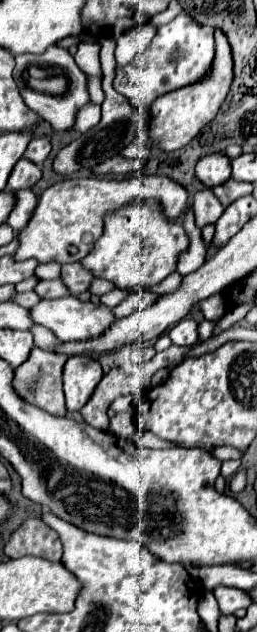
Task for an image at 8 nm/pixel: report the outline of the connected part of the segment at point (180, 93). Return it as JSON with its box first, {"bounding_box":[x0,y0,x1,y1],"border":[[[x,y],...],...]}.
{"bounding_box":[149,27,233,151],"border":[[[217,27],[215,29],[215,59],[211,63],[211,69],[207,71],[205,77],[199,81],[179,87],[175,91],[169,91],[161,95],[153,105],[153,121],[149,123],[149,137],[151,141],[161,149],[161,151],[175,151],[187,145],[207,123],[211,123],[223,105],[223,101],[229,95],[233,83],[233,55],[231,55],[231,45],[225,37],[225,33]]]}

